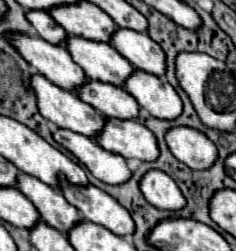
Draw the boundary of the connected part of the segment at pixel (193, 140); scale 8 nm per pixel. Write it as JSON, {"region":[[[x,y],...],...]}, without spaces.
{"region":[[[177,126],[167,130],[165,142],[171,154],[193,170],[203,170],[205,166],[211,166],[217,158],[215,144],[203,132],[189,126]]]}

